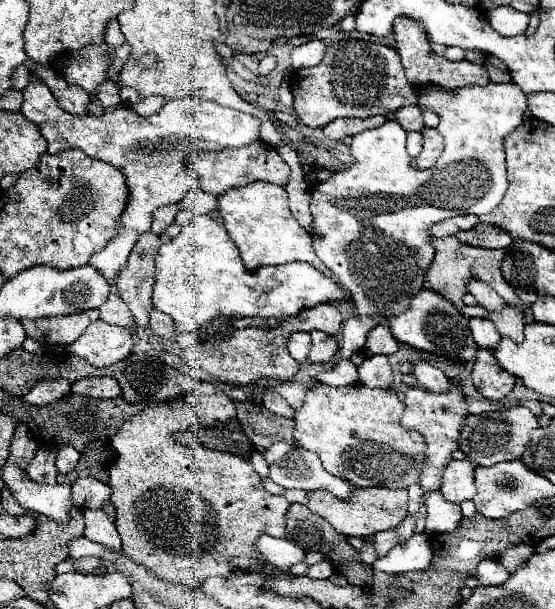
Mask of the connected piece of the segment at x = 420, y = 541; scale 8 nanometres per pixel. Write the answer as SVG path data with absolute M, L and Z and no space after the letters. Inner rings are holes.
M414 534L404 544L394 546L384 558L378 558L372 568L388 574L404 574L412 570L426 570L430 564L430 544L426 534Z

